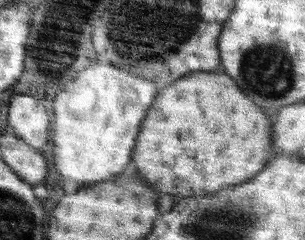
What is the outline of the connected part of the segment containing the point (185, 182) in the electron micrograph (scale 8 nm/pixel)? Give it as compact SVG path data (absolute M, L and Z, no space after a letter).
M222 69L216 72L191 73L160 91L154 99L154 109L150 109L150 117L146 117L141 126L142 137L138 137L138 149L134 149L132 163L136 167L137 175L146 181L146 185L166 195L172 193L176 197L190 197L190 191L192 195L210 195L228 185L244 183L252 179L254 173L262 171L262 165L266 165L276 155L270 118L260 107L250 103L250 99Z

